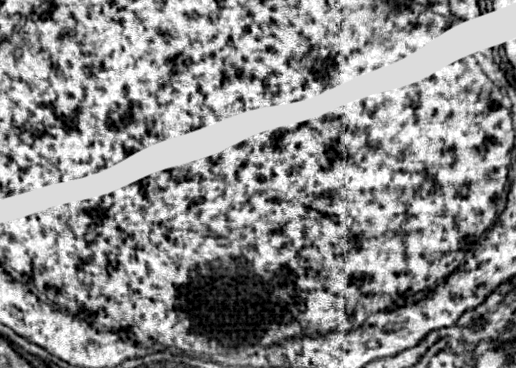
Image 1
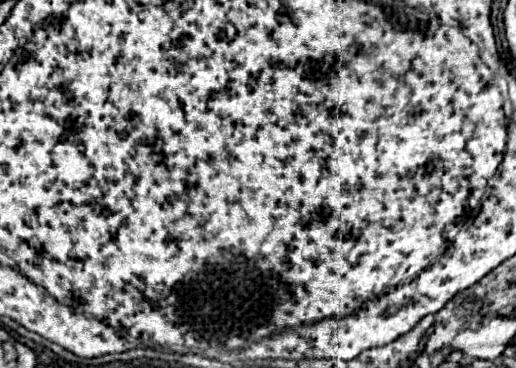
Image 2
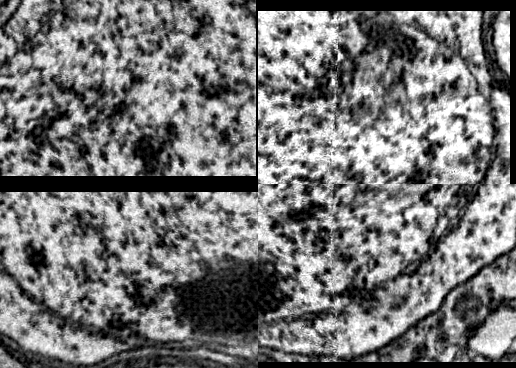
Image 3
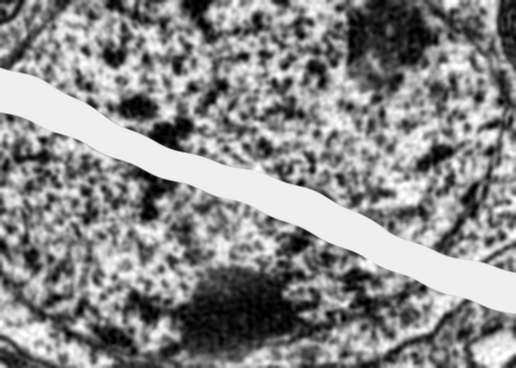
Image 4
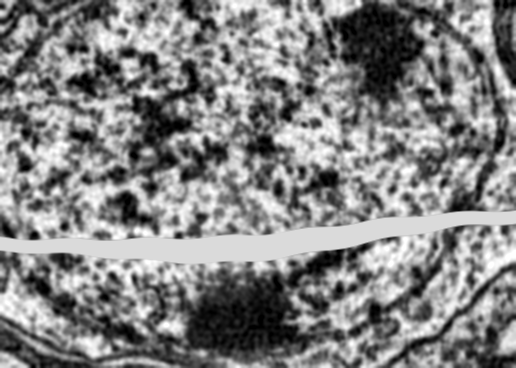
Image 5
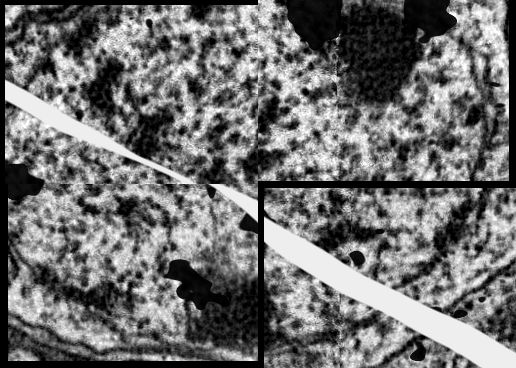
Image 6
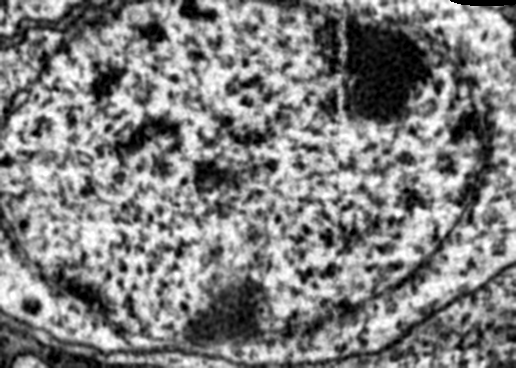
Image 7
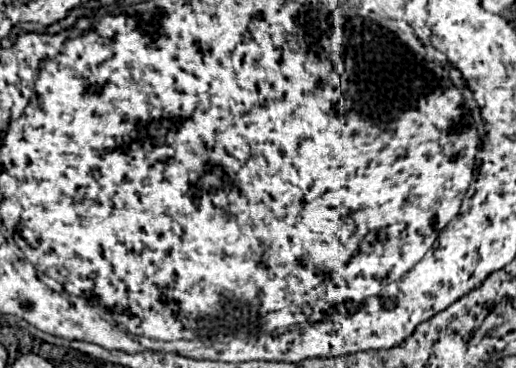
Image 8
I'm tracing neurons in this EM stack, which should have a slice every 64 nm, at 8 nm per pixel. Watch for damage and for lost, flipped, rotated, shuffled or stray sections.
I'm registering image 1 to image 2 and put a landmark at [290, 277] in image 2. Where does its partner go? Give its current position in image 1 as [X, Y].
[293, 285]

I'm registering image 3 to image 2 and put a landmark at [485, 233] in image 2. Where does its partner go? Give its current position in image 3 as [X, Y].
[476, 227]

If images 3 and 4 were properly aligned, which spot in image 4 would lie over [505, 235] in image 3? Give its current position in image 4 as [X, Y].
[515, 229]

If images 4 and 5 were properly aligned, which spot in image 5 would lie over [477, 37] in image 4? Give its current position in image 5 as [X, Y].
[466, 35]

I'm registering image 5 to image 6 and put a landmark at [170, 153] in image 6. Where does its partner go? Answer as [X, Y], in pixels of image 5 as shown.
[172, 132]

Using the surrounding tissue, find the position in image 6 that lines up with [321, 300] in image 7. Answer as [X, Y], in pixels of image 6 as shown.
[326, 315]

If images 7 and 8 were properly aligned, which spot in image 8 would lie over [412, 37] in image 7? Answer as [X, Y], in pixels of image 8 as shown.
[406, 34]

